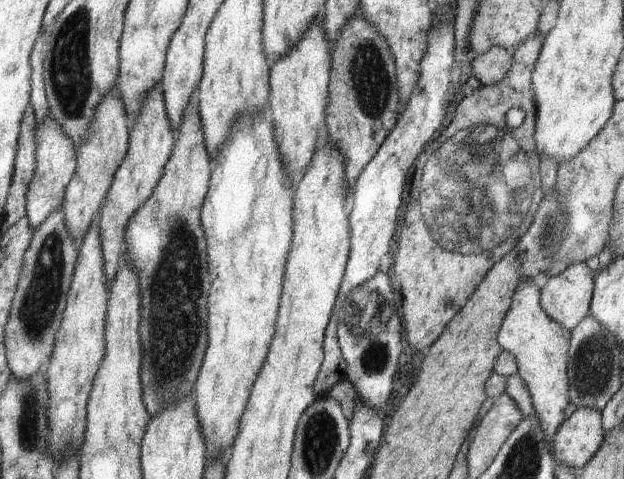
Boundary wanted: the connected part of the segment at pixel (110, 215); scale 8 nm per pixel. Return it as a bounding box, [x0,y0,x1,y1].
[100,84,178,287]

